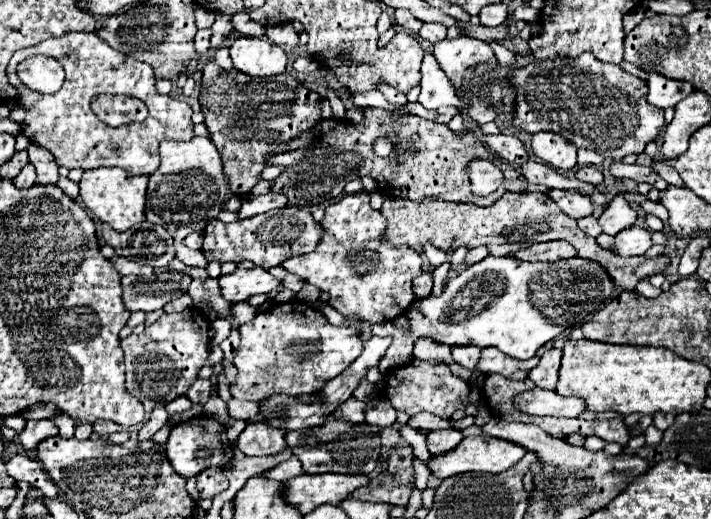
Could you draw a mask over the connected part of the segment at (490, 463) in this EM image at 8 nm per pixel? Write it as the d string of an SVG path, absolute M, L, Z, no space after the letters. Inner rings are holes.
M478 434L478 436L462 438L462 442L454 450L450 450L446 454L432 456L426 466L440 480L456 476L456 474L464 474L464 472L492 472L492 474L500 474L500 472L512 468L518 460L522 460L524 454L526 454L526 450L522 446L516 446L514 442L504 442L500 438Z

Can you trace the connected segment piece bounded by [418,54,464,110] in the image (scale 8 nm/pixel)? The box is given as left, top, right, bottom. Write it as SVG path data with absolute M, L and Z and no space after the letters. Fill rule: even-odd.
M424 54L424 62L422 62L422 92L418 102L426 108L426 110L436 110L440 106L456 106L456 108L464 108L464 102L460 102L460 98L456 98L456 90L452 90L452 82L448 82L446 74L440 70L436 58L432 54Z

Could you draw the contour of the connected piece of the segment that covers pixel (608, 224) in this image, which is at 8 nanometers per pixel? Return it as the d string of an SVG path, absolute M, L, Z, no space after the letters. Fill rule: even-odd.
M616 196L616 198L606 206L606 210L604 210L602 216L598 218L598 222L600 222L600 226L604 228L606 234L616 236L616 234L622 232L624 228L634 226L636 219L637 213L632 210L632 206L630 206L622 196Z

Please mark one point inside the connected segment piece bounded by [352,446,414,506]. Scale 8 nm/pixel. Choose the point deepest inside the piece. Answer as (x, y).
(394, 488)

